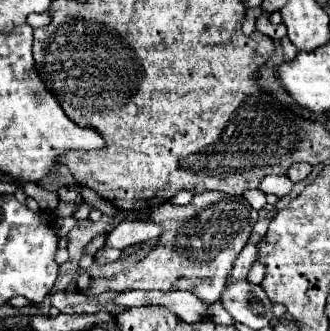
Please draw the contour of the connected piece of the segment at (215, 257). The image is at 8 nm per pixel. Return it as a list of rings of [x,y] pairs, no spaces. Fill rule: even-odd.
[[[207,190],[195,194],[187,206],[165,202],[149,210],[149,220],[163,230],[163,234],[157,238],[157,244],[151,246],[139,262],[113,278],[95,278],[89,296],[111,290],[189,290],[199,294],[201,300],[209,304],[217,302],[239,252],[245,248],[251,236],[251,230],[257,222],[257,210],[243,196]]]

